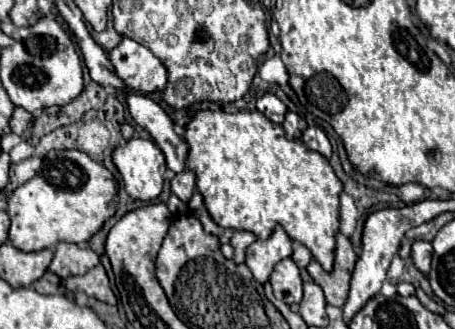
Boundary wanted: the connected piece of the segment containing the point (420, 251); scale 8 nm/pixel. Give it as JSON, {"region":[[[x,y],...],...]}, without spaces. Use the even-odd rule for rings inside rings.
{"region":[[[415,241],[411,247],[411,259],[415,263],[415,267],[421,273],[429,273],[429,265],[431,265],[431,257],[433,257],[433,247],[429,241]]]}

